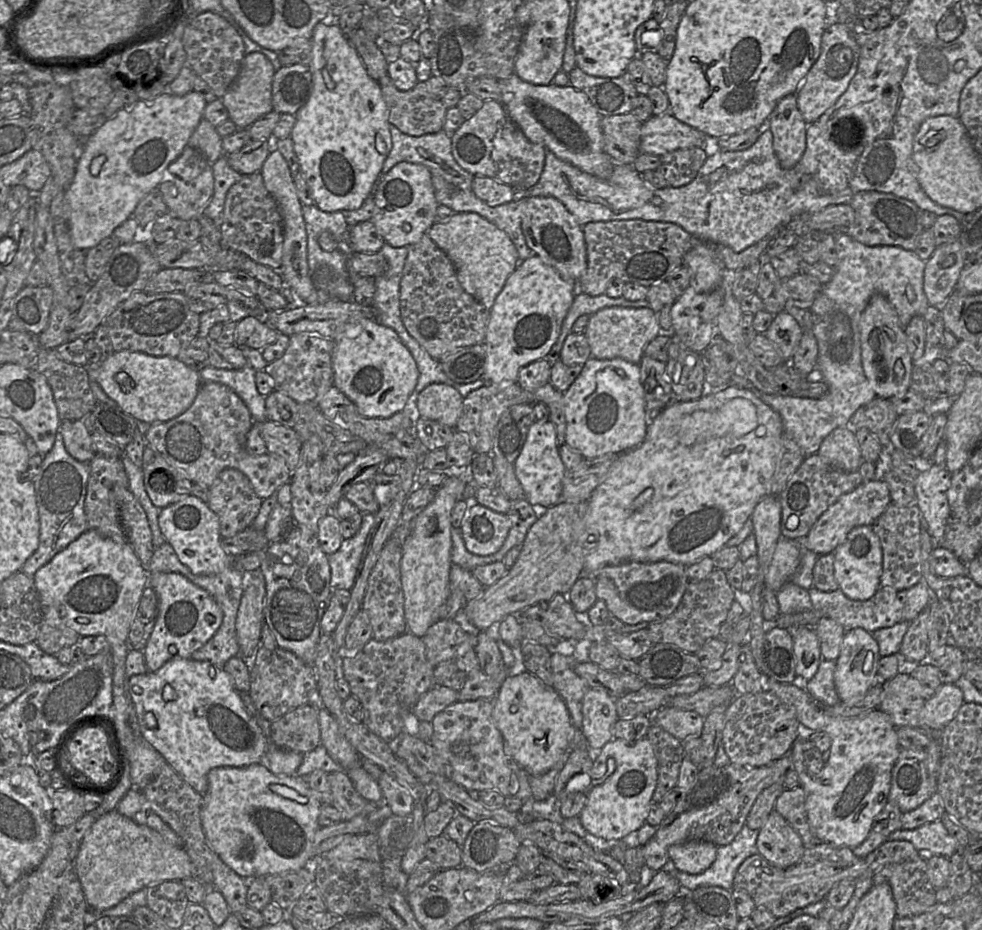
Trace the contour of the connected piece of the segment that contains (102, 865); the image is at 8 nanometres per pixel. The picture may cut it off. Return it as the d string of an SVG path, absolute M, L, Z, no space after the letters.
M116 809L100 816L80 842L74 862L76 872L87 901L97 911L109 909L132 893L168 880L195 878L196 869L182 846L167 842L160 833L121 815Z

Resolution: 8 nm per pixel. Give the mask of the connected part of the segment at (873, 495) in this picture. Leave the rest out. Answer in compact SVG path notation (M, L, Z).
M872 479L862 482L852 491L841 495L822 513L806 537L801 540L801 545L818 556L834 553L836 547L846 540L853 528L864 525L872 526L890 503L889 488L885 481Z

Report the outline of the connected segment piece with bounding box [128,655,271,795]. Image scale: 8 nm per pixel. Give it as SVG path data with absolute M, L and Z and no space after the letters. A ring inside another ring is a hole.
M175 655L155 672L147 671L129 677L128 693L135 706L143 737L183 780L201 795L208 789L207 775L211 769L225 766L245 767L265 762L265 755L271 743L264 736L257 721L247 713L239 691L223 668L218 668L209 661L196 661ZM146 712L152 712L157 717L156 728L146 726Z

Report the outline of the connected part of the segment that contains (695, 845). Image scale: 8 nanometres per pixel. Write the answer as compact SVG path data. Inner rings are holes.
M694 839L670 846L668 854L677 870L699 874L713 864L717 848L718 846L710 841Z

